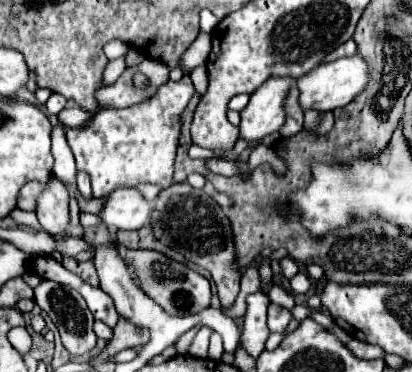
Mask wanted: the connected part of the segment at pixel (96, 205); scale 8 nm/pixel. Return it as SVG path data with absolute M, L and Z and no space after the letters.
M76 194L76 196L78 196L78 202L80 202L82 212L90 212L90 214L98 214L98 212L102 210L102 202L106 200L106 196L104 196L104 198L100 198L100 200L88 200L88 202L84 202L80 194Z

